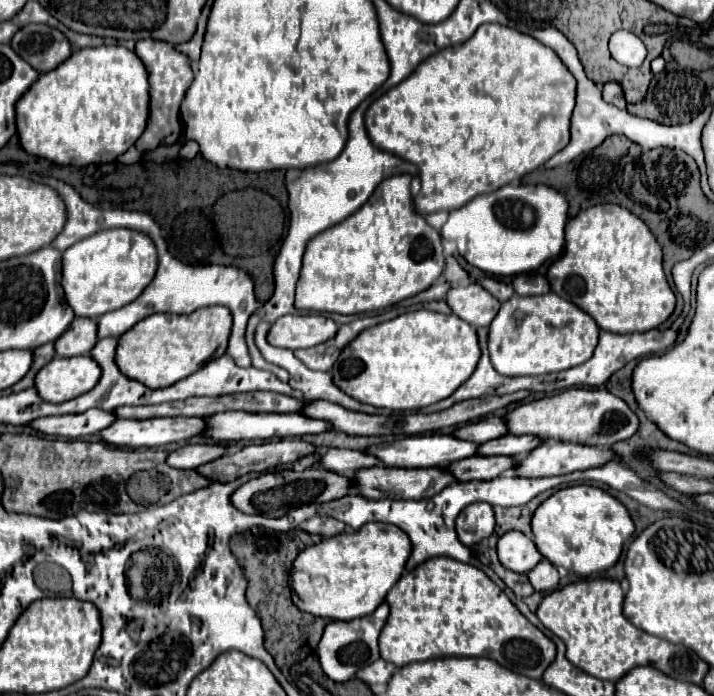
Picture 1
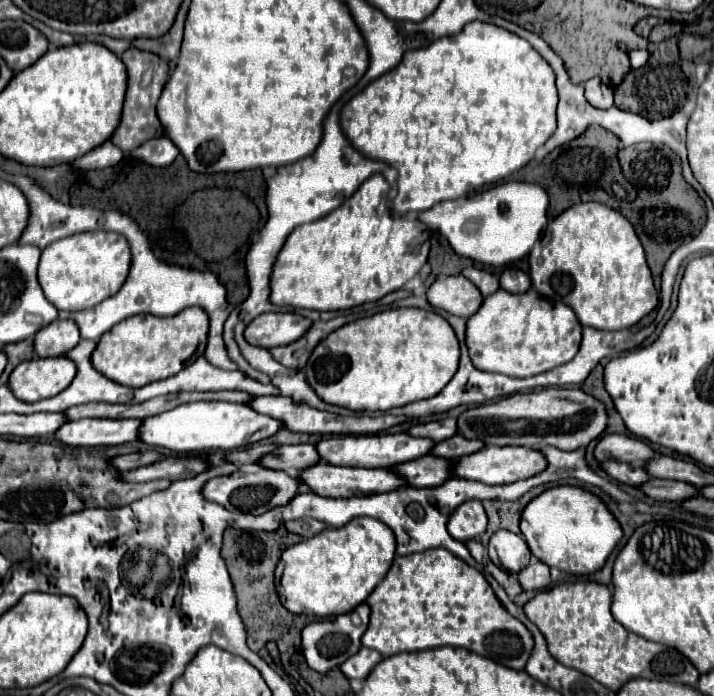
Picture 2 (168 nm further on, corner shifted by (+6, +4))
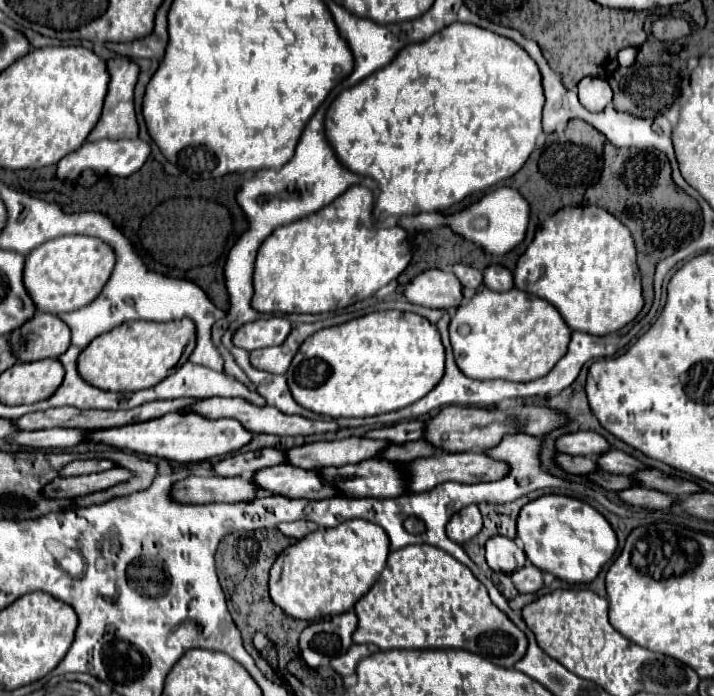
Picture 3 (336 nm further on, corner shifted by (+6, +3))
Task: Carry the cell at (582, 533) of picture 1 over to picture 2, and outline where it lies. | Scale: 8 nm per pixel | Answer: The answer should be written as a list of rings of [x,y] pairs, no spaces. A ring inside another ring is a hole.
[[[570,484],[548,488],[536,496],[522,512],[520,530],[536,558],[574,576],[600,570],[622,538],[620,522],[608,506],[596,494]]]

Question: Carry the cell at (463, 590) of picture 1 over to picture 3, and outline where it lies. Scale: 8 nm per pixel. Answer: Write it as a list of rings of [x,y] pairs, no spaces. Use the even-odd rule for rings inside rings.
[[[408,545],[392,551],[386,569],[374,587],[354,605],[358,627],[352,633],[354,643],[374,643],[380,649],[442,649],[454,647],[476,653],[500,667],[514,667],[526,653],[526,635],[502,613],[488,597],[486,587],[472,575],[472,571],[432,545]]]

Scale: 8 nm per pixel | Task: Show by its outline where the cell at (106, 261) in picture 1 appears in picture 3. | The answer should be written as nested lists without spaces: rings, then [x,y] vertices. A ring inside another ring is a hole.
[[[64,235],[42,243],[26,255],[24,287],[42,313],[68,313],[94,301],[114,269],[114,253],[104,241],[84,235]]]

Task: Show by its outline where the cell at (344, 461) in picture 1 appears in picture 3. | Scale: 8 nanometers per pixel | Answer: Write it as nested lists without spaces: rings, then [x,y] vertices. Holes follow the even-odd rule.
[[[266,447],[260,451],[248,451],[248,453],[234,453],[232,457],[226,457],[212,465],[214,473],[218,477],[246,477],[250,479],[256,471],[272,465],[284,463],[284,451]]]

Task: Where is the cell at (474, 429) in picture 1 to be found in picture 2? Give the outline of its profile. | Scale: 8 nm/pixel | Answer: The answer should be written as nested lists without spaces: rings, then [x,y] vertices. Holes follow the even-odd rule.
[[[438,416],[430,422],[424,422],[424,424],[416,424],[408,430],[408,434],[412,436],[422,436],[422,438],[432,438],[432,440],[448,440],[452,438],[454,434],[458,432],[458,424],[456,424],[456,418],[450,418],[450,416]]]

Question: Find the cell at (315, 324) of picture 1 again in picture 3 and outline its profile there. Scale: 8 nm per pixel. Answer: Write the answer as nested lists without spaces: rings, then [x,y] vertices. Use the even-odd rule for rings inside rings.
[[[284,317],[258,319],[248,325],[242,325],[232,335],[232,343],[244,351],[264,349],[264,347],[280,345],[286,339],[286,335],[290,333],[290,329],[292,329],[292,323]]]

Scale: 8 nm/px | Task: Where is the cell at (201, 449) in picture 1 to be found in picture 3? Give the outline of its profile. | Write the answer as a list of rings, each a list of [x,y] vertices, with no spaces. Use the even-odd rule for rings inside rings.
[[[86,459],[86,461],[72,461],[66,467],[60,469],[60,477],[68,477],[68,475],[88,475],[88,473],[98,473],[98,471],[106,471],[112,469],[114,463],[106,461],[106,459]]]

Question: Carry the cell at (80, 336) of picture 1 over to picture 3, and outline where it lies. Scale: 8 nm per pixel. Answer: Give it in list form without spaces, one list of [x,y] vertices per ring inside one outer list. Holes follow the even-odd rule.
[[[48,313],[32,315],[24,325],[8,335],[16,361],[40,361],[60,357],[70,347],[70,329]]]

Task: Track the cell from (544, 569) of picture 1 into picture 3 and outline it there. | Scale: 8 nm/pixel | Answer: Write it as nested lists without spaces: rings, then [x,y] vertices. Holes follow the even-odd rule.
[[[526,563],[520,571],[512,573],[512,583],[518,589],[518,593],[536,593],[544,585],[544,573],[536,569],[532,563]]]

